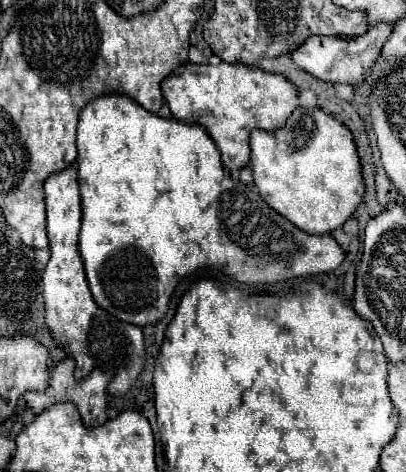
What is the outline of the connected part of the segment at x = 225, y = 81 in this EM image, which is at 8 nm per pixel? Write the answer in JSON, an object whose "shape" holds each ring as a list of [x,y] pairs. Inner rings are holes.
{"shape":[[[221,62],[217,66],[183,64],[177,74],[171,74],[163,80],[161,90],[163,90],[163,98],[167,100],[167,104],[171,108],[171,114],[177,120],[201,124],[209,132],[209,136],[213,138],[213,142],[217,144],[217,148],[221,152],[223,168],[229,172],[247,166],[247,162],[249,162],[249,134],[253,128],[273,132],[273,130],[281,128],[283,122],[291,116],[291,112],[299,106],[297,90],[285,76],[263,72],[259,68],[245,66],[245,64],[227,64],[227,62]]]}

